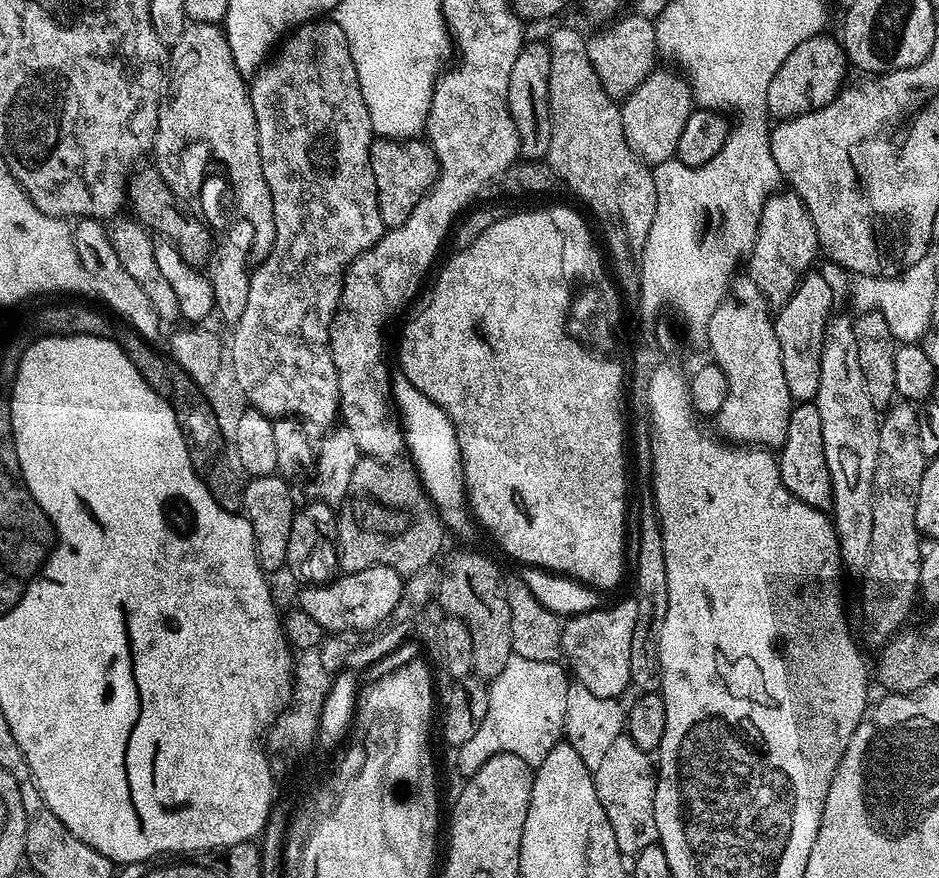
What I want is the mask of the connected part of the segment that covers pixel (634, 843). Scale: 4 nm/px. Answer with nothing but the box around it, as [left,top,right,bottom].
[593,734,659,858]

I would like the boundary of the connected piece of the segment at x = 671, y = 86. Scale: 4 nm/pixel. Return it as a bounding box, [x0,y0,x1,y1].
[620,71,694,166]

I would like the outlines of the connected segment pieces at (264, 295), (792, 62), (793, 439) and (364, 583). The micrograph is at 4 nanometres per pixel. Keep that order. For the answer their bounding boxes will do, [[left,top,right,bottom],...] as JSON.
[[231,18,386,430],[766,35,850,121],[778,402,832,512],[299,566,406,634]]

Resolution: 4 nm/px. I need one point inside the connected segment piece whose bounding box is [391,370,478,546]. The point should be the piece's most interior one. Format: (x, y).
(429, 436)

